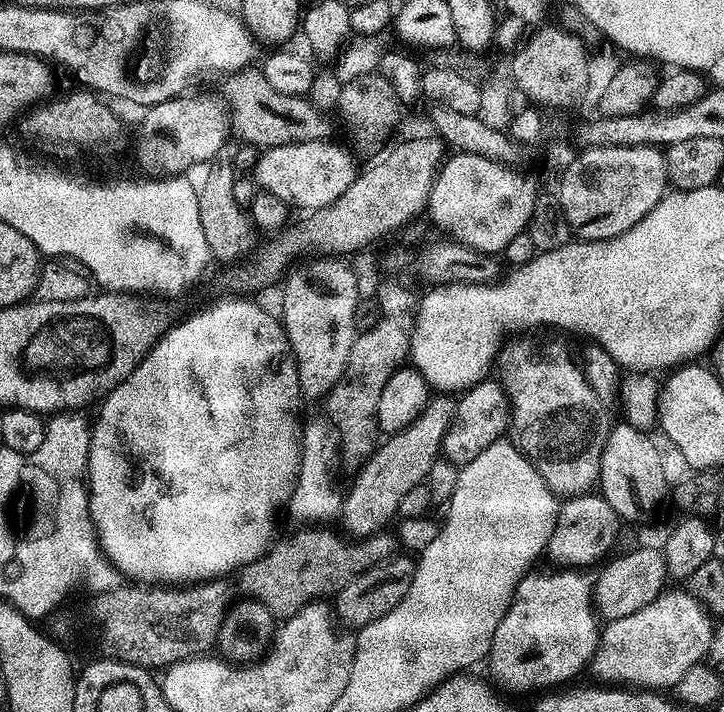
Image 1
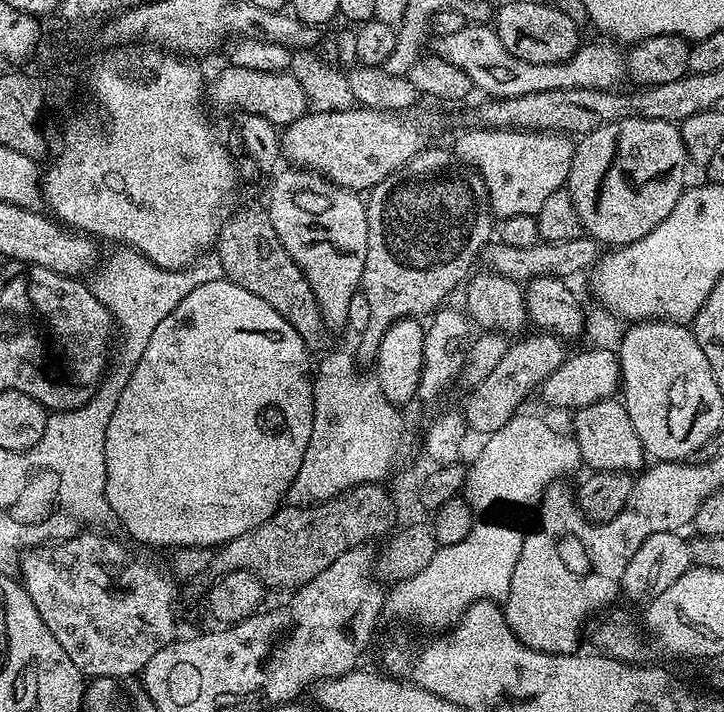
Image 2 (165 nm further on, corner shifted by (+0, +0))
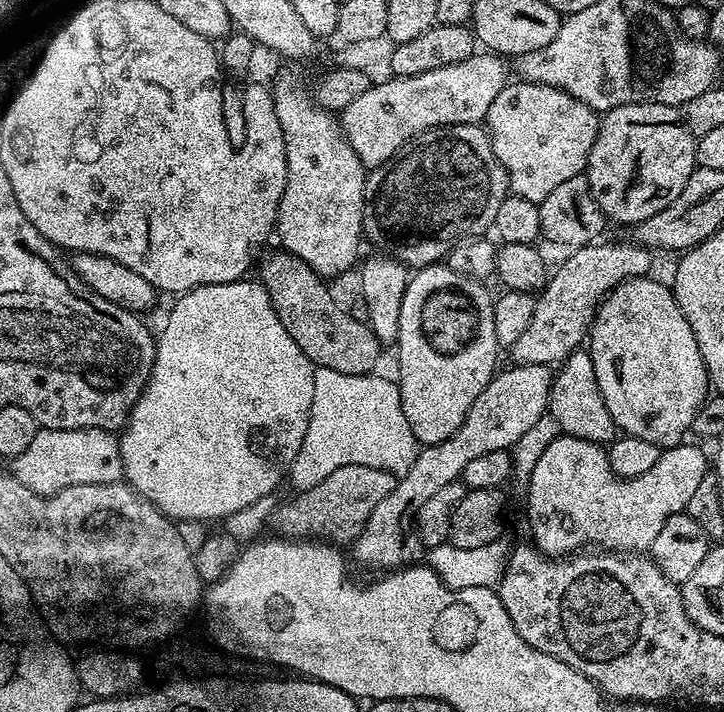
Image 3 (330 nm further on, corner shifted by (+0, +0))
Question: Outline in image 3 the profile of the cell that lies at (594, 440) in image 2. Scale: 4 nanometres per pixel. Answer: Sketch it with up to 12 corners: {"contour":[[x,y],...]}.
{"contour":[[591,351],[555,369],[547,415],[563,435],[601,446],[618,429]]}

